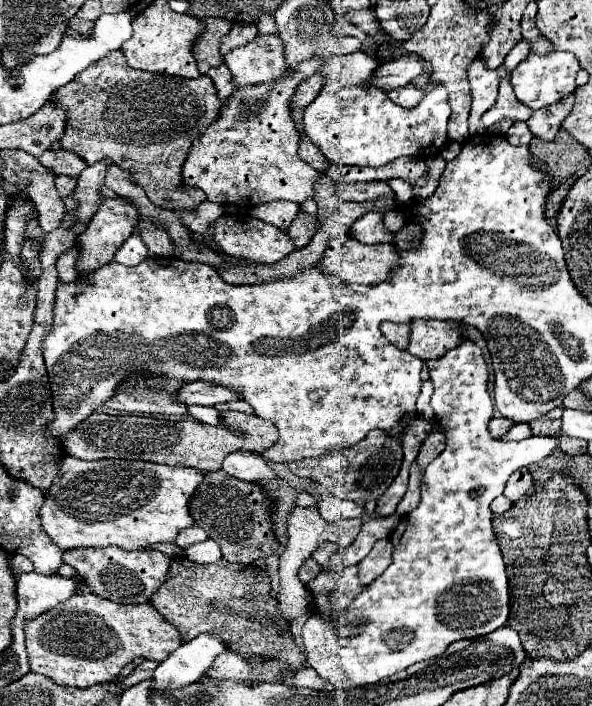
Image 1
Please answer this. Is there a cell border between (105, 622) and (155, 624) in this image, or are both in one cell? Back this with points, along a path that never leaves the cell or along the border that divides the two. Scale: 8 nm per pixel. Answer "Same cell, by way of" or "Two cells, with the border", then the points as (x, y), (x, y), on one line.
Same cell, by way of (130, 626)

